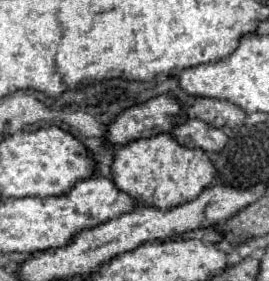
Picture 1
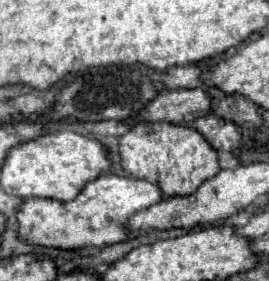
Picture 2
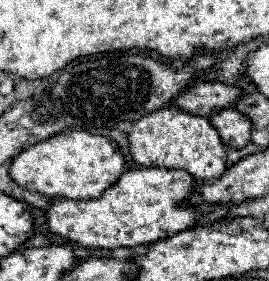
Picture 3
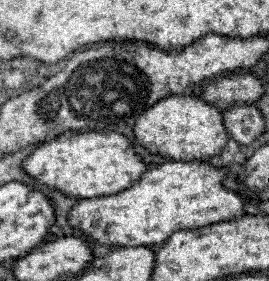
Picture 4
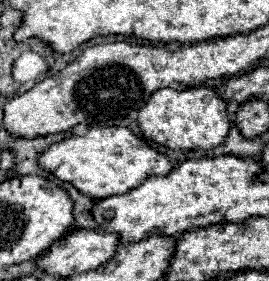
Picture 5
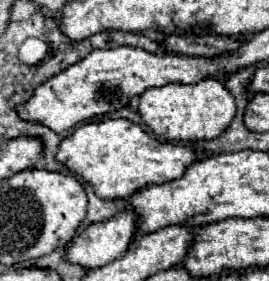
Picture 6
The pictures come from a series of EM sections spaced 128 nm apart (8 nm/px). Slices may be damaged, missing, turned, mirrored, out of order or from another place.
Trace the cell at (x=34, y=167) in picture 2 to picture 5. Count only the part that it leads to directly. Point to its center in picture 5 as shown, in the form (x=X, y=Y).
(x=105, y=162)

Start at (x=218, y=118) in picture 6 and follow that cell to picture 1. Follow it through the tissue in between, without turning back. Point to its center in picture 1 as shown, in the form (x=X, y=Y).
(x=156, y=172)

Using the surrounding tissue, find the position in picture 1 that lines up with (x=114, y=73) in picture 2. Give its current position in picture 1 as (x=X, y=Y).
(x=114, y=73)

